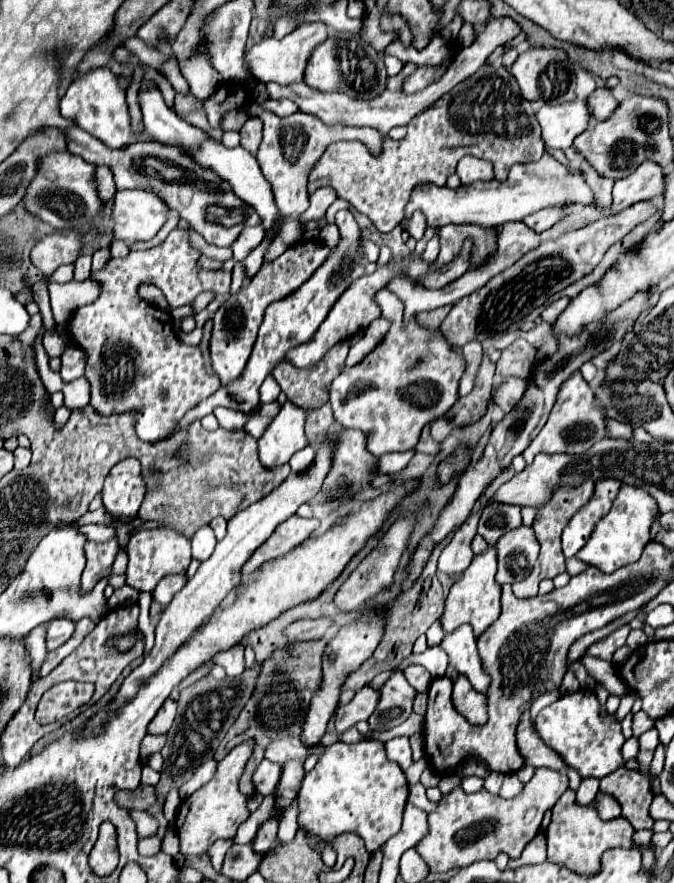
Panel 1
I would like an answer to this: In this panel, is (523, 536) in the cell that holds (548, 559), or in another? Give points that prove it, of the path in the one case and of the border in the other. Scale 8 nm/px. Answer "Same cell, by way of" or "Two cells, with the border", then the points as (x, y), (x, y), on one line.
Two cells, with the border (512, 585), (515, 582), (521, 582), (521, 580), (529, 576), (533, 566), (539, 559), (540, 544), (532, 526)

